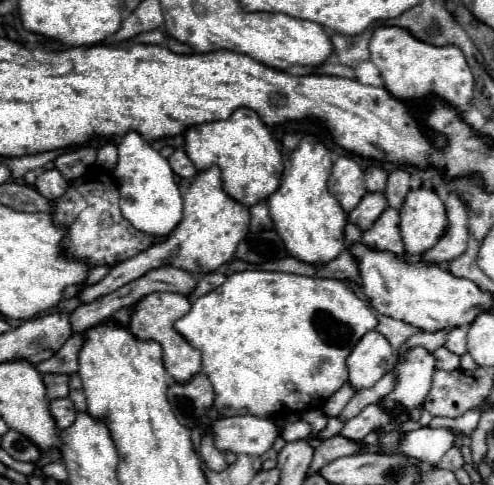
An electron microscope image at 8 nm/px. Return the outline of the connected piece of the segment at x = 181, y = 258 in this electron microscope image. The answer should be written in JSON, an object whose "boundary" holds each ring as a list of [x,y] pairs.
{"boundary":[[[211,166],[209,170],[199,172],[195,182],[185,192],[185,196],[183,196],[183,220],[167,236],[165,242],[153,244],[145,252],[139,252],[137,256],[115,264],[111,268],[111,272],[101,282],[83,288],[77,294],[77,298],[81,304],[89,304],[89,302],[93,302],[105,294],[115,292],[117,288],[121,288],[127,282],[137,280],[145,272],[159,268],[159,266],[167,266],[167,264],[183,268],[187,272],[195,272],[195,274],[215,272],[223,264],[233,260],[237,244],[243,240],[247,230],[249,230],[249,208],[225,194],[219,166]]]}

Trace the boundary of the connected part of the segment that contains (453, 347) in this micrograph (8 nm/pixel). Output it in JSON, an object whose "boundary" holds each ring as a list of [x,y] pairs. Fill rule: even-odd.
{"boundary":[[[457,326],[457,328],[451,328],[449,336],[447,336],[447,342],[445,342],[445,348],[449,348],[451,352],[463,356],[467,352],[467,328],[465,326]]]}

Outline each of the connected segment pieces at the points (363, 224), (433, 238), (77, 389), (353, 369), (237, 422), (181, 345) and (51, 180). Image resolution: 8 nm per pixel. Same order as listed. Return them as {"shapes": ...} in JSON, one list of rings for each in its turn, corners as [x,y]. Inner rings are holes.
{"shapes":[[[[367,192],[361,198],[361,202],[349,212],[349,222],[357,224],[365,232],[381,216],[385,208],[387,208],[387,198],[383,192]]],[[[431,188],[409,190],[401,208],[401,238],[405,252],[421,254],[433,248],[447,228],[445,204]]],[[[71,374],[71,382],[69,382],[69,386],[71,386],[71,394],[69,394],[69,398],[73,400],[77,412],[85,412],[85,410],[87,410],[87,408],[85,408],[85,394],[83,394],[81,380],[79,380],[77,374]]],[[[377,330],[367,332],[347,358],[349,382],[353,388],[361,390],[375,386],[375,382],[379,382],[387,372],[393,356],[393,348],[383,334]]],[[[251,414],[221,418],[211,426],[211,432],[215,434],[215,446],[221,452],[231,450],[247,456],[265,454],[279,436],[277,426],[271,420]]],[[[153,292],[149,296],[145,296],[143,300],[139,300],[133,306],[133,314],[131,314],[131,322],[129,322],[129,332],[137,338],[137,340],[153,340],[157,344],[161,344],[163,348],[163,364],[165,370],[173,376],[173,380],[177,384],[187,384],[195,374],[201,372],[201,352],[197,348],[193,348],[175,328],[173,322],[183,318],[191,308],[191,302],[187,300],[187,296],[177,294],[177,292]]],[[[45,170],[37,176],[35,188],[39,194],[43,194],[49,200],[57,200],[67,190],[67,180],[59,174],[59,170]]]]}

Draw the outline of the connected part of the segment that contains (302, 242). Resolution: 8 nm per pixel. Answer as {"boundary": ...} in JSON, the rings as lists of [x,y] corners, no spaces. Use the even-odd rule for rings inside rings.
{"boundary":[[[285,132],[281,144],[285,170],[279,188],[267,198],[275,232],[285,242],[287,252],[297,260],[309,264],[325,264],[347,248],[343,234],[347,222],[345,210],[327,190],[327,180],[333,166],[331,150],[315,134],[307,132]]]}

